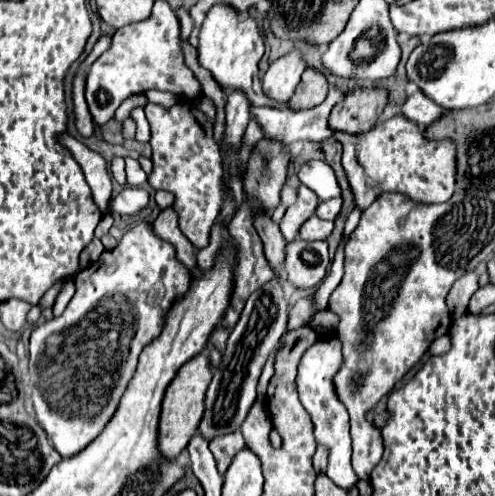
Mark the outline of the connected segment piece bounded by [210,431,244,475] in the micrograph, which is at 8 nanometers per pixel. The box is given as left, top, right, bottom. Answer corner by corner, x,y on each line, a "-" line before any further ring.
240,431
216,437
210,441
210,451
218,463
218,471
224,475
228,469
228,463
234,459
234,453
244,447
244,437

